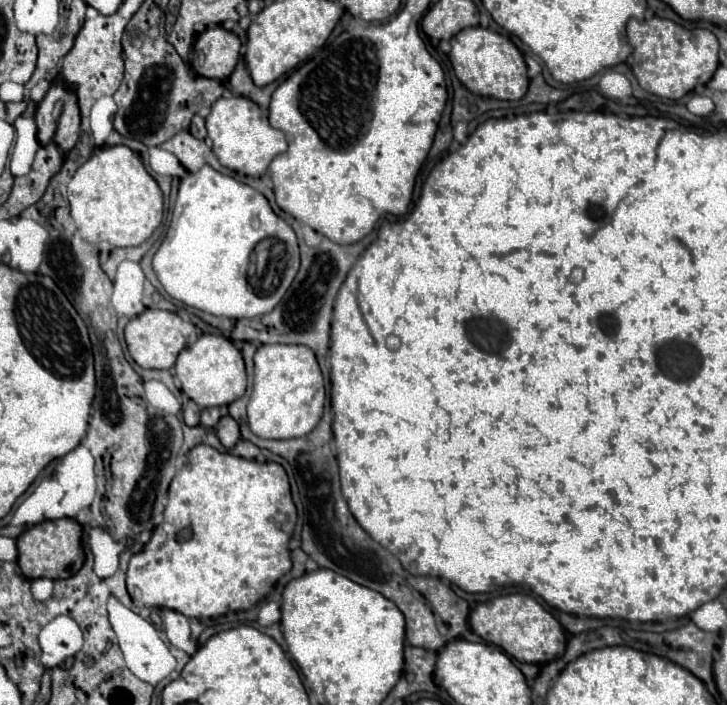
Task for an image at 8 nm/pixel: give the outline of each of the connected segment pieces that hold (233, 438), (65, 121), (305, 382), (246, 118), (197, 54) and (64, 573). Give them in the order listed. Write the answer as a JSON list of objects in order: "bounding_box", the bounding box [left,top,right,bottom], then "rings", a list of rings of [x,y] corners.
[{"bounding_box":[215,415,239,449],"rings":[[[229,415],[219,419],[219,425],[215,427],[215,433],[217,433],[221,445],[227,447],[227,449],[231,449],[231,447],[239,441],[239,425],[237,425],[237,421],[235,421],[233,417],[229,417]]]},{"bounding_box":[53,93,81,153],"rings":[[[71,93],[63,105],[63,113],[59,117],[59,127],[53,137],[53,141],[59,145],[59,149],[63,149],[63,153],[69,153],[75,147],[75,143],[79,139],[79,123],[81,123],[81,117],[79,117],[77,99]]]},{"bounding_box":[247,345,325,439],"rings":[[[259,345],[255,353],[255,383],[247,403],[251,431],[261,439],[303,437],[319,423],[325,403],[323,375],[315,353],[305,345]]]},{"bounding_box":[207,97,287,177],"rings":[[[221,97],[211,105],[207,121],[207,135],[213,143],[213,153],[219,163],[231,171],[245,173],[249,177],[261,177],[275,155],[287,149],[283,131],[273,129],[267,121],[267,115],[247,97]]]},{"bounding_box":[191,27,241,79],"rings":[[[211,27],[199,35],[191,63],[195,71],[209,79],[225,79],[233,73],[239,59],[241,41],[233,31]]]},{"bounding_box":[17,519,83,579],"rings":[[[55,519],[55,521],[43,521],[33,527],[29,527],[25,533],[17,537],[17,565],[21,573],[27,579],[37,579],[37,577],[51,577],[51,579],[65,579],[75,575],[81,565],[83,565],[83,549],[81,549],[81,525],[75,519]]]}]

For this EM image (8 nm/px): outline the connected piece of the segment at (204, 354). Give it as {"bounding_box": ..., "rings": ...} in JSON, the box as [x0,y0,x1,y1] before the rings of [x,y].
{"bounding_box":[175,335,247,409],"rings":[[[201,335],[191,347],[183,349],[175,363],[175,375],[187,393],[201,409],[215,405],[229,405],[239,399],[247,387],[247,373],[241,351],[223,335]]]}

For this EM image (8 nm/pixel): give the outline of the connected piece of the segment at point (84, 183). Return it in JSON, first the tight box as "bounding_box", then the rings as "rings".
{"bounding_box":[67,145,163,247],"rings":[[[125,145],[99,147],[67,185],[71,217],[87,241],[107,241],[113,247],[141,245],[163,219],[163,193],[147,173],[141,157]]]}

